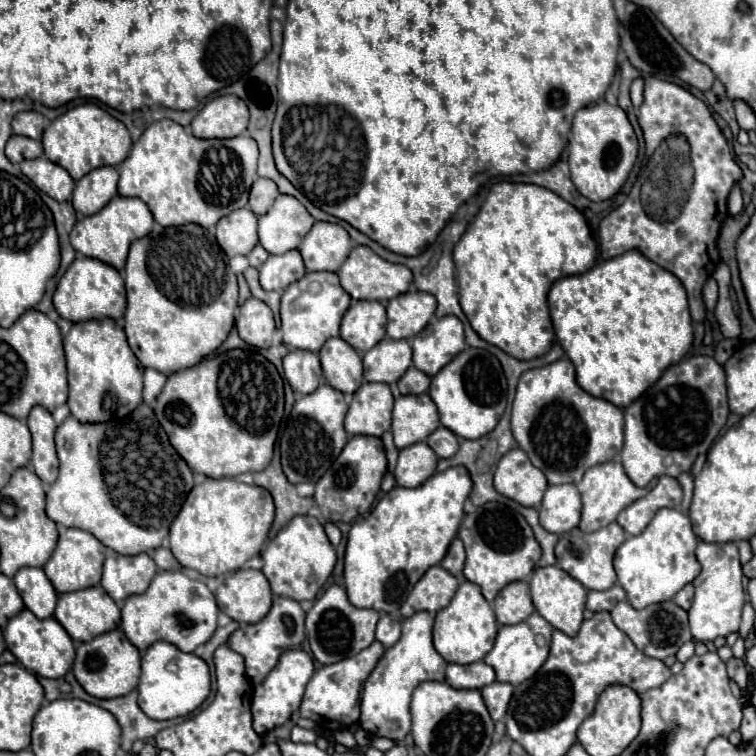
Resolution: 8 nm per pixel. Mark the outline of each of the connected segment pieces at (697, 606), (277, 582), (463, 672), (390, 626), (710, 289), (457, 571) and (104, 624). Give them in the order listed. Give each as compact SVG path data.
M698 543L696 557L702 565L700 575L694 579L694 601L688 611L690 629L694 641L714 641L728 633L738 633L744 591L742 591L742 567L738 561L738 547L734 543Z
M300 515L282 529L270 543L268 551L264 549L262 553L264 559L264 569L262 573L270 581L272 593L280 597L290 597L294 601L304 601L304 599L314 599L326 579L330 577L334 565L336 565L336 551L332 543L328 541L324 527L318 523L318 519L310 515Z
M484 661L470 665L448 665L446 669L446 683L454 689L482 689L494 681L494 669Z
M382 615L378 625L376 625L376 639L384 647L390 647L390 645L394 645L394 641L398 641L400 627L402 627L400 617L396 617L396 615Z
M708 279L706 285L704 285L704 305L708 311L714 311L716 307L716 301L718 301L718 285L714 279Z
M454 539L444 561L440 563L448 573L452 573L454 577L460 577L462 575L462 565L464 565L464 559L466 559L466 553L464 553L464 545L460 539Z
M100 585L82 589L82 591L74 591L74 593L62 593L58 597L54 617L60 621L60 625L66 629L66 633L74 641L90 641L102 633L108 633L110 629L120 627L120 609Z

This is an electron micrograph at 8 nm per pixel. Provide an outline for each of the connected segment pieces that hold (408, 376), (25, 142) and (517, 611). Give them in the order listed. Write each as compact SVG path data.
M410 367L398 381L398 389L402 395L420 395L420 393L426 393L430 387L430 377L422 371L418 371L416 367Z
M12 135L8 145L6 145L6 157L12 163L20 163L24 159L36 159L42 157L42 143L36 139L28 139L28 137L20 137L20 135Z
M514 581L506 585L494 599L494 611L500 625L516 625L526 621L526 617L534 611L528 583Z

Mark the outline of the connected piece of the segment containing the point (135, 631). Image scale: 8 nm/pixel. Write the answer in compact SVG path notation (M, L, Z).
M158 571L142 595L130 595L124 601L122 631L140 651L146 651L158 641L166 641L184 653L192 653L214 635L218 613L216 599L202 581L190 579L182 571Z

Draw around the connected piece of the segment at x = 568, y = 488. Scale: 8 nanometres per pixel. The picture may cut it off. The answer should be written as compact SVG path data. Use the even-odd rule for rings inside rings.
M550 485L540 503L540 525L554 535L568 533L580 523L582 501L576 485Z

